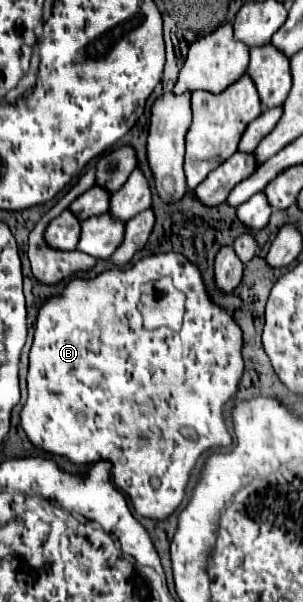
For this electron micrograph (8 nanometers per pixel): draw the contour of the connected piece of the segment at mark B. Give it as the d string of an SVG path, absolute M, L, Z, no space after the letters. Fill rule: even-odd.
M152 253L144 259L140 259L138 263L134 263L130 269L108 269L102 271L96 277L76 277L72 281L68 281L64 285L64 289L58 295L52 295L48 299L44 299L44 303L40 305L38 311L38 319L36 319L36 333L34 333L34 343L30 349L30 369L28 369L28 401L20 411L20 425L28 437L28 441L38 447L44 449L52 455L64 457L74 465L94 465L98 461L110 461L112 463L112 481L116 481L116 487L126 493L128 497L132 497L132 505L136 509L138 515L148 517L148 519L156 519L156 521L166 521L182 503L184 495L186 495L186 485L190 479L190 473L198 461L198 457L212 449L212 447L230 447L232 445L232 433L226 427L224 421L224 407L226 403L236 395L238 385L242 381L242 373L244 373L244 359L242 359L242 329L238 327L234 315L230 315L224 307L216 305L212 301L212 297L208 295L202 271L196 263L192 263L190 259L186 259L184 255L178 253ZM162 275L170 275L174 279L176 289L186 293L186 315L184 315L184 325L178 333L166 329L157 329L157 331L147 331L142 327L142 317L136 309L138 305L138 291L140 285L152 279L160 279Z

